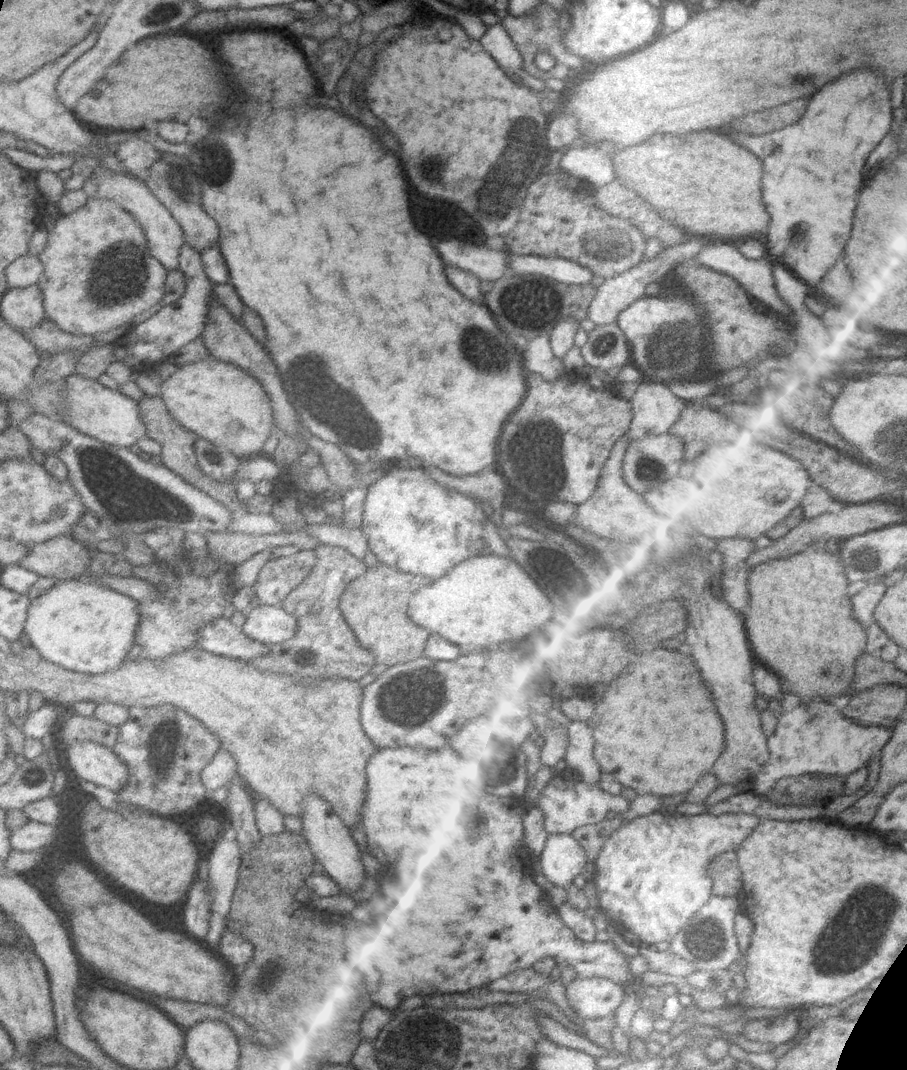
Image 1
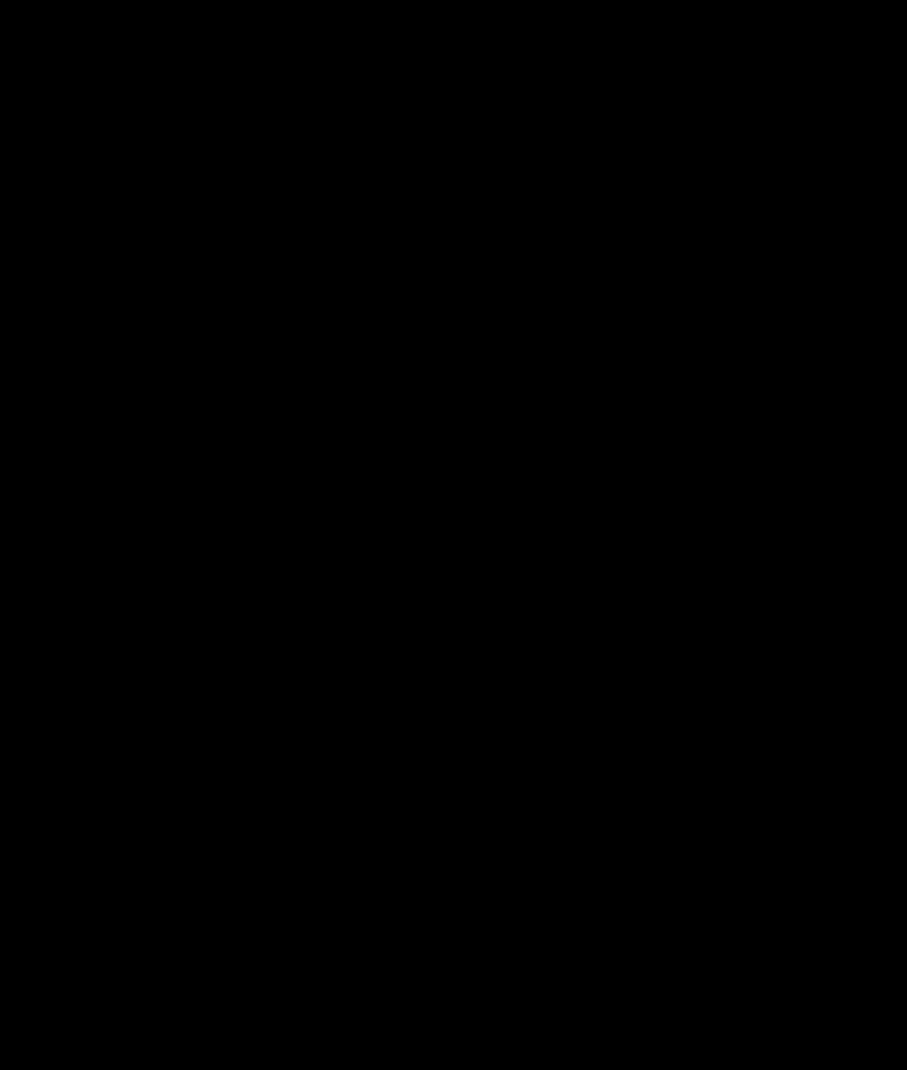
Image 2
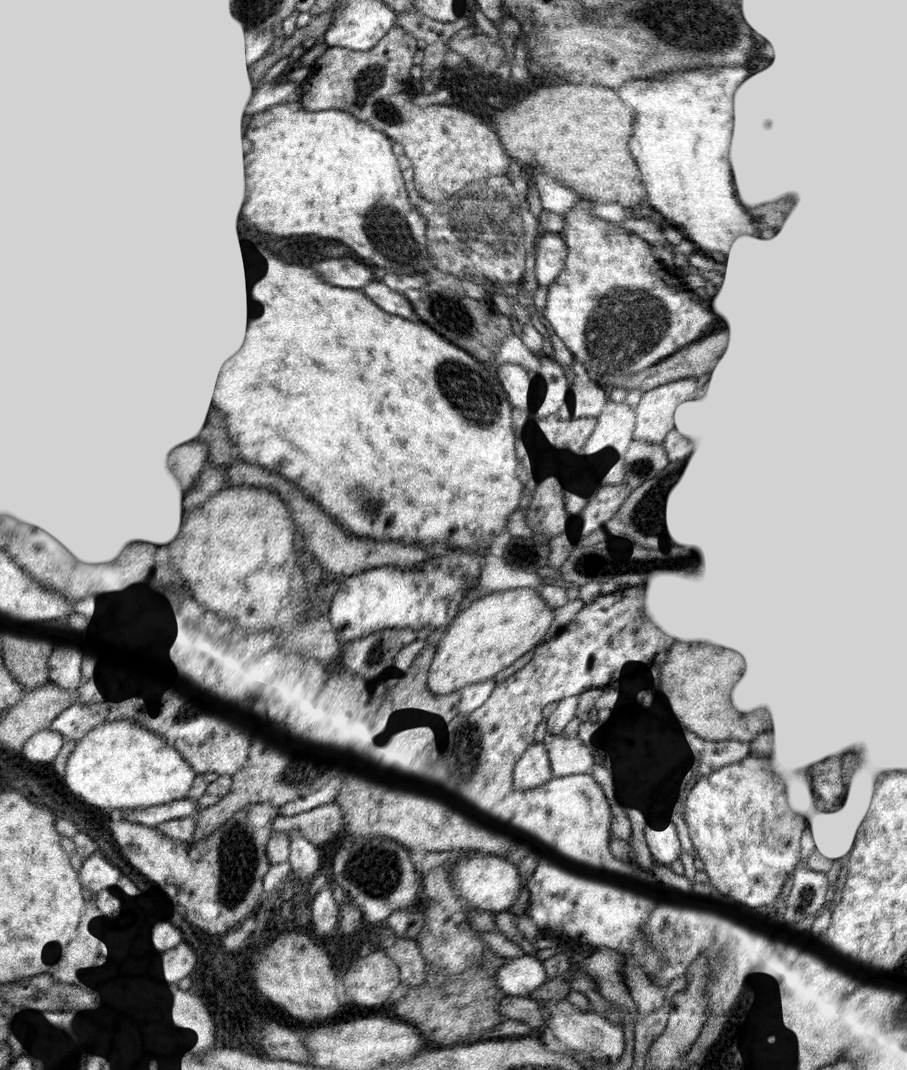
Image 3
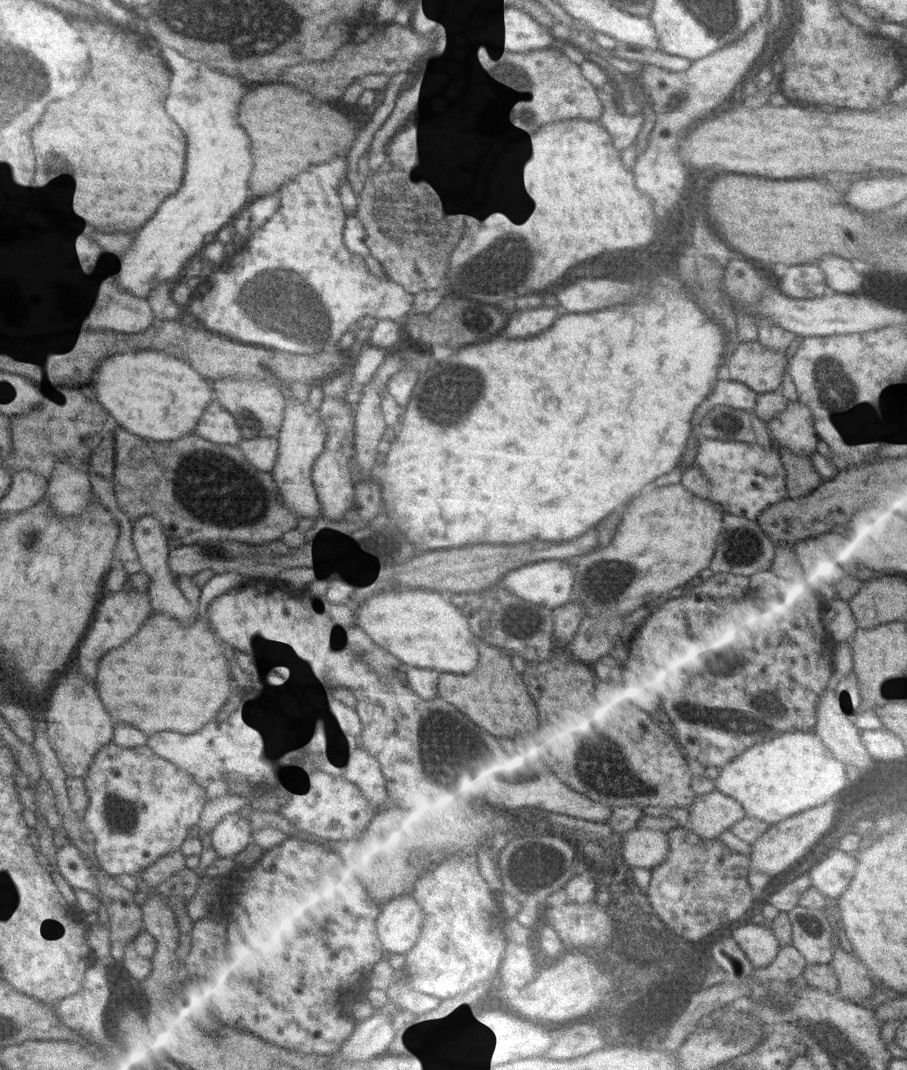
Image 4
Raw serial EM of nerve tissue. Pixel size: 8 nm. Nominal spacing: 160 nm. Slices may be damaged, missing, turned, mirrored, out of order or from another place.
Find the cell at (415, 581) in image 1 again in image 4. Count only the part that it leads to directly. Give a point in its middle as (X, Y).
(495, 696)

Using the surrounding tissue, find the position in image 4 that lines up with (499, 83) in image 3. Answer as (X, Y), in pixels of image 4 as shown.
(376, 88)

